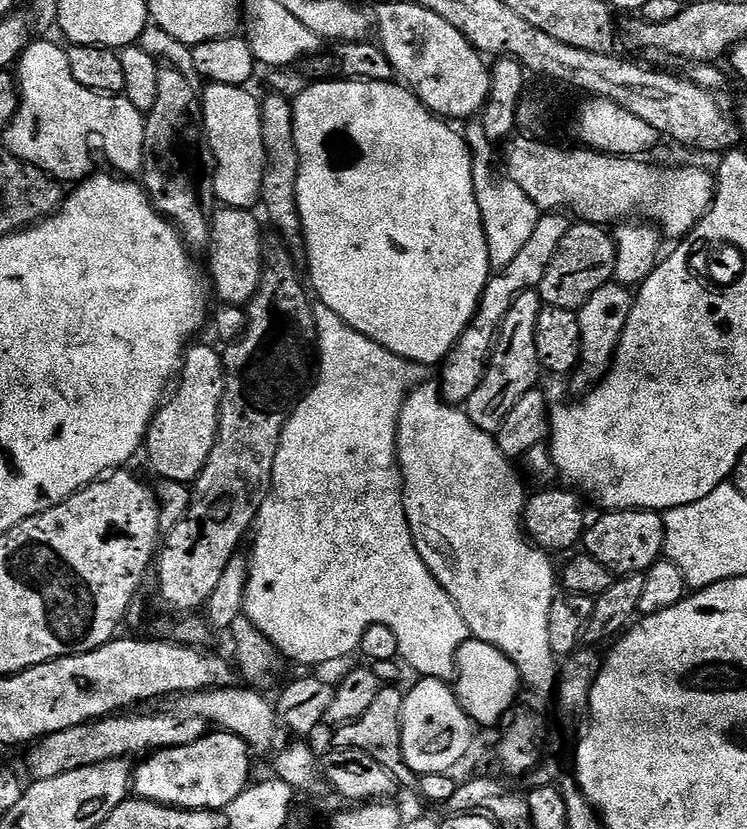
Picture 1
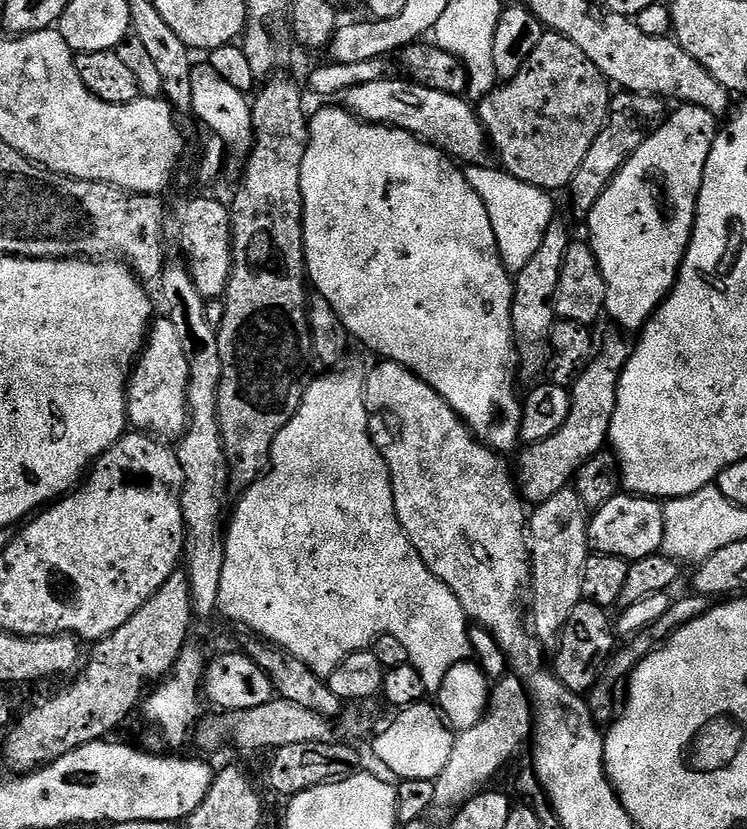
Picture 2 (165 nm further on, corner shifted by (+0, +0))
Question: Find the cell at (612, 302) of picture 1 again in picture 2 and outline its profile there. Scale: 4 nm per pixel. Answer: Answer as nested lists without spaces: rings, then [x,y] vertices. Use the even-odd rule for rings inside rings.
[[[611,330],[599,337],[592,361],[576,379],[570,389],[572,401],[568,421],[550,438],[537,444],[527,445],[519,453],[520,465],[515,465],[514,476],[518,481],[521,497],[529,505],[535,506],[554,498],[561,490],[569,487],[580,475],[582,466],[590,462],[598,453],[605,451],[609,443],[610,424],[614,422],[614,408],[618,406],[618,382],[630,355],[630,344],[619,331]]]

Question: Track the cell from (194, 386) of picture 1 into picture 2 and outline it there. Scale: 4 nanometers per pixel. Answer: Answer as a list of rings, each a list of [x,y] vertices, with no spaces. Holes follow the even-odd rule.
[[[160,318],[151,325],[146,343],[135,361],[126,389],[126,420],[137,432],[155,434],[160,438],[179,437],[188,426],[188,379],[190,366],[186,362],[186,353],[178,338],[174,322]]]

